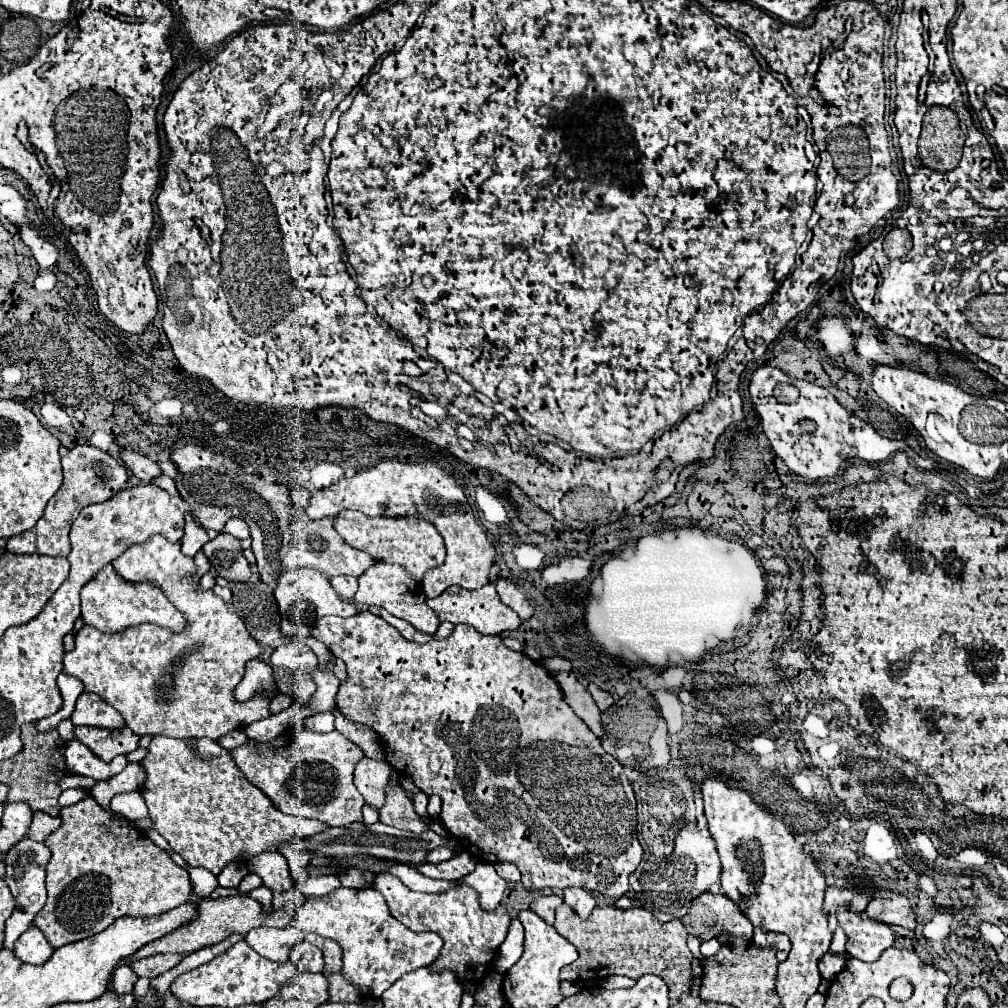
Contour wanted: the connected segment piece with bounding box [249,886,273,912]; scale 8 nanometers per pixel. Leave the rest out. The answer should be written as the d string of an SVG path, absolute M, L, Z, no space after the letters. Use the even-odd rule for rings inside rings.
M259 886L259 888L251 890L249 896L253 900L257 900L265 908L265 912L273 912L273 906L271 906L271 890L267 886Z

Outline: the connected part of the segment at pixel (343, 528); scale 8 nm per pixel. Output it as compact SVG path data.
M341 510L335 516L335 530L339 536L351 544L367 552L377 562L401 564L413 580L421 580L423 574L445 560L445 544L435 526L423 518L369 518L357 510Z

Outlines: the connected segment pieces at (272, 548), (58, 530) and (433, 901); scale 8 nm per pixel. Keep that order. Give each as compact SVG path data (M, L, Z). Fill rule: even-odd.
M185 446L171 454L171 460L179 468L179 476L175 478L177 490L181 498L189 504L193 516L205 526L215 528L221 532L223 524L231 518L241 518L247 522L251 532L251 550L257 558L257 568L261 580L271 584L279 578L279 560L291 548L291 522L293 522L293 508L289 490L281 484L261 480L253 474L245 474L239 464L231 462L221 454L213 454L199 446Z
M83 444L83 446L75 446L73 450L69 450L63 458L63 484L57 490L57 494L49 500L43 518L39 520L39 524L35 524L35 528L31 528L29 532L23 532L19 536L13 536L7 540L7 550L15 552L15 554L45 554L45 556L67 556L69 552L69 528L73 524L73 520L77 518L77 512L89 504L95 502L105 502L107 498L113 498L119 490L125 488L127 484L127 470L125 466L113 458L111 454Z
M377 874L375 890L383 894L391 916L395 916L401 924L405 924L413 932L435 932L443 938L443 948L439 958L433 962L435 970L455 970L463 984L477 982L487 972L487 966L493 964L501 942L507 936L509 928L509 914L503 906L495 912L485 912L477 904L477 896L473 888L453 888L445 894L423 894L411 892L403 882L395 876Z

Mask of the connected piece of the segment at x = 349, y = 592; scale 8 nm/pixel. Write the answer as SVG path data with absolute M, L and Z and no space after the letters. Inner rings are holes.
M335 576L329 582L331 582L333 590L339 592L341 598L351 600L355 596L355 592L357 592L357 578L351 578L351 576Z

